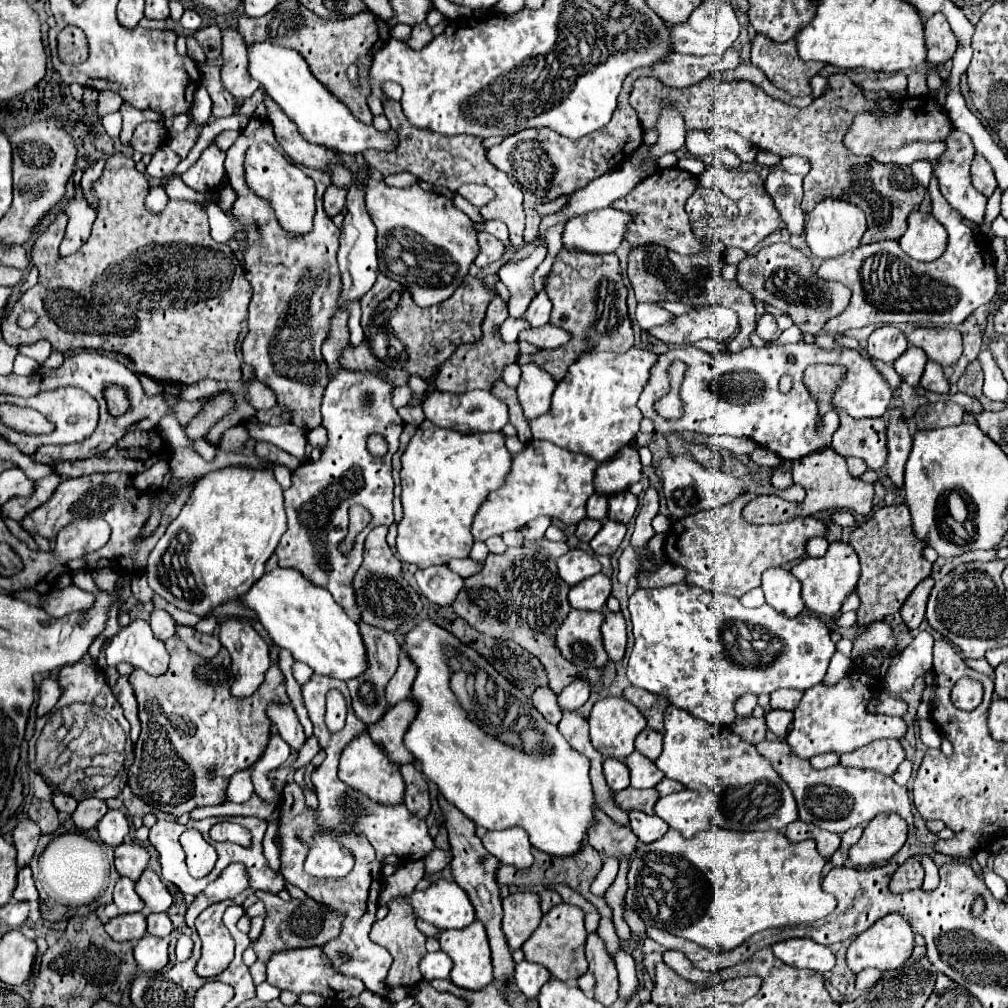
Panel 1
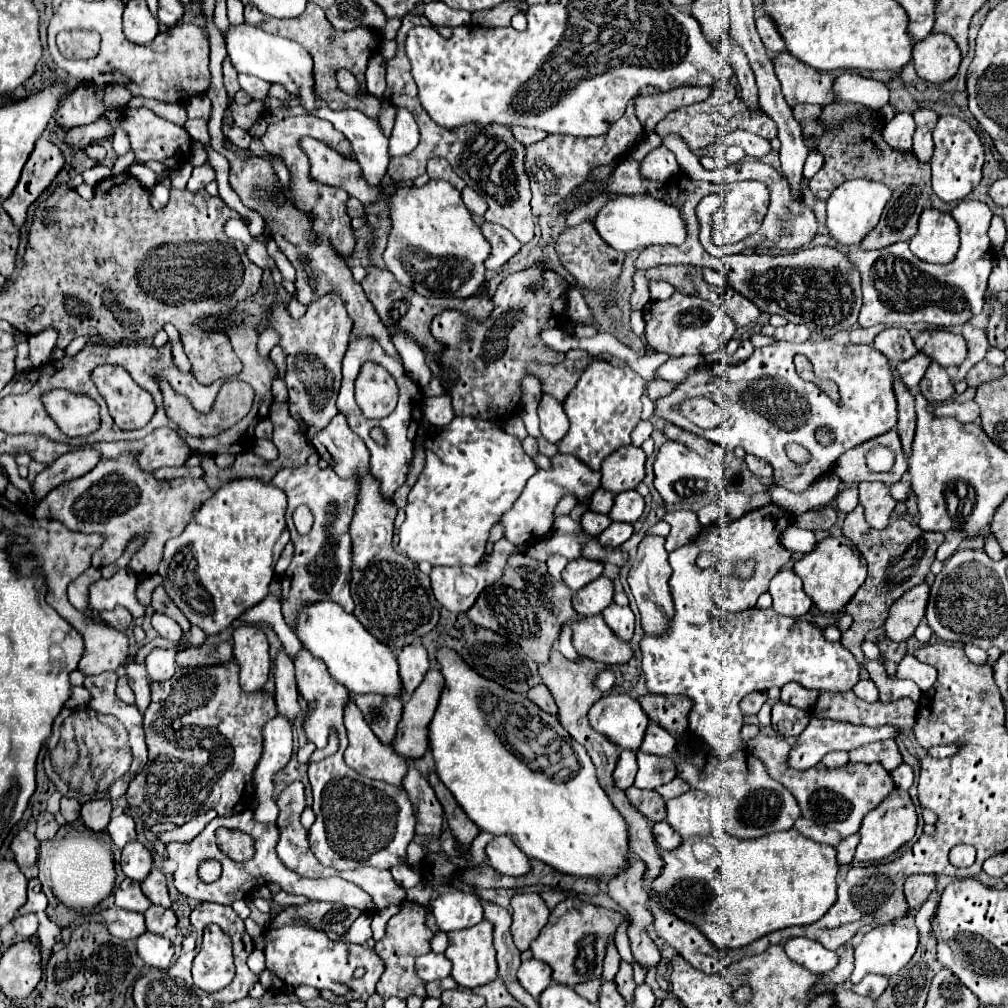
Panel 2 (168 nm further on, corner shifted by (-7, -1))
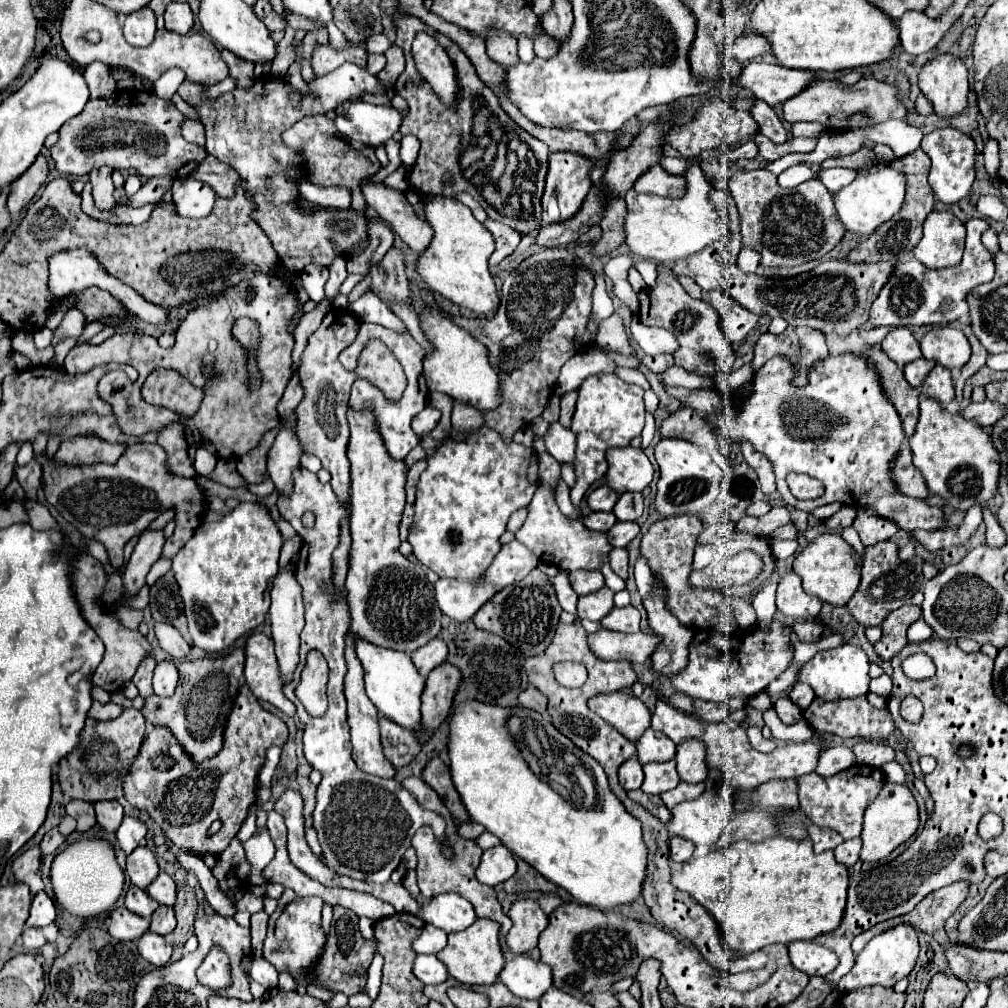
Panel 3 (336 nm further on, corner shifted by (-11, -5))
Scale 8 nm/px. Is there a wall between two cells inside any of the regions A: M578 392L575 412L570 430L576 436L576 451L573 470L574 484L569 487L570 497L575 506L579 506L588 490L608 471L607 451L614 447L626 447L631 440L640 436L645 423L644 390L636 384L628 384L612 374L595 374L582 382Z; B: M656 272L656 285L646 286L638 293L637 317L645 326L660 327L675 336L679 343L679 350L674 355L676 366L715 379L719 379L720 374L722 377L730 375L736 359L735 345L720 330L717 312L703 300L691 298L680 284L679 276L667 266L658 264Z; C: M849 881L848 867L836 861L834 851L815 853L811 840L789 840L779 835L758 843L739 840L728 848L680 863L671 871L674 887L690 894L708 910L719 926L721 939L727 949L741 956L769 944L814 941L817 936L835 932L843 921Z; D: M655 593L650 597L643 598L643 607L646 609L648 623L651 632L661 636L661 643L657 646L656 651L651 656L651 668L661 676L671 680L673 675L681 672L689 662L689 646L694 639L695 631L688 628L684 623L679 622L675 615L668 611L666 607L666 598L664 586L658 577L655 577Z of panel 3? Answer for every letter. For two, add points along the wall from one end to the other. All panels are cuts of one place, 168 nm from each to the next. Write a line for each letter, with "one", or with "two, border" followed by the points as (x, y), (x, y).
A: one
B: one
C: one
D: one

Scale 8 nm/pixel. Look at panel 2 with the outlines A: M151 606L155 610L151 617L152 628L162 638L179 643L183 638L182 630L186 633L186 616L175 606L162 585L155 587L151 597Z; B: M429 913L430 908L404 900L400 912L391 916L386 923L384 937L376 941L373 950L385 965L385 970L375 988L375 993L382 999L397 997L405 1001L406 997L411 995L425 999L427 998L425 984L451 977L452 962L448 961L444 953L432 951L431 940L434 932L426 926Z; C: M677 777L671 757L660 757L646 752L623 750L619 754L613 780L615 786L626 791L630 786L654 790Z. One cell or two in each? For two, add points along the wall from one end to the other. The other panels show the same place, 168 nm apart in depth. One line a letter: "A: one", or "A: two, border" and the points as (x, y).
A: two, border (155, 612), (165, 613), (182, 629)
B: two, border (431, 951), (421, 954), (414, 962), (415, 973), (427, 982)
C: two, border (636, 753), (637, 769), (633, 785)

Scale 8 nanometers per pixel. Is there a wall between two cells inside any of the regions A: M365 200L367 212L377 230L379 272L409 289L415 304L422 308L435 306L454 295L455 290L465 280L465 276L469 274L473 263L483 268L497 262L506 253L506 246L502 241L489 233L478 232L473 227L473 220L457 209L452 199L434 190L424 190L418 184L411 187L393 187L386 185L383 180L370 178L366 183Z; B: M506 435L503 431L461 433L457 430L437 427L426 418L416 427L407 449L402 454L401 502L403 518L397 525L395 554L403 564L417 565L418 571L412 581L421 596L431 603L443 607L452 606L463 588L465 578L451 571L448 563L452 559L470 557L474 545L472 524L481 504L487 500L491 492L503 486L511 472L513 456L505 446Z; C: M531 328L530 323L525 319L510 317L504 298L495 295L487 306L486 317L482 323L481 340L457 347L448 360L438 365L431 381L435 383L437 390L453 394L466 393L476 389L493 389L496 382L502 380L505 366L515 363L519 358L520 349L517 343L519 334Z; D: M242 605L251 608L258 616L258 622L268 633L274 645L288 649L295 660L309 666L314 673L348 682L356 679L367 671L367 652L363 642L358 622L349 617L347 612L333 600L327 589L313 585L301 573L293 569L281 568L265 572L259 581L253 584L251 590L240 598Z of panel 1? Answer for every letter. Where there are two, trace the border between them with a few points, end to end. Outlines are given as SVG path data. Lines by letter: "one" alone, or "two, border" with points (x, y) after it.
A: two, border (478, 232), (477, 244), (479, 249), (474, 262)
B: two, border (447, 565), (431, 564), (418, 569)
C: two, border (509, 317), (496, 330), (505, 342), (516, 342)
D: one

